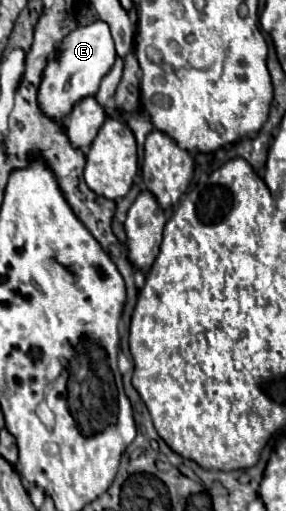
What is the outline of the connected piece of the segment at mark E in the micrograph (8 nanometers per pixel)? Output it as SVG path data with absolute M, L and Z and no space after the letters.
M91 23L91 25L79 25L73 29L57 47L57 55L49 59L43 81L39 87L39 105L41 109L57 119L63 121L65 115L71 111L71 107L81 101L87 95L95 95L99 89L99 83L103 75L109 73L109 69L115 63L115 47L113 37L109 33L109 25L105 23Z

